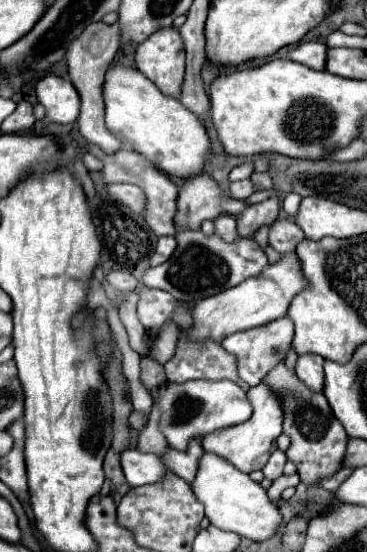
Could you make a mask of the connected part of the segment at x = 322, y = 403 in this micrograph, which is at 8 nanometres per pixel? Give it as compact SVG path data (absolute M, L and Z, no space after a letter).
M279 362L267 376L263 384L269 386L281 402L283 408L283 434L291 438L291 446L285 452L287 460L297 466L297 474L303 484L317 486L319 480L331 478L335 472L343 468L343 458L347 450L349 436L331 412L331 406L323 392L313 392L285 362Z

